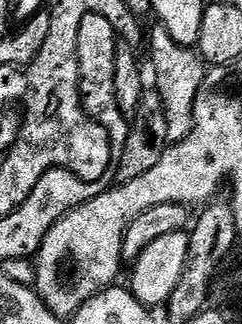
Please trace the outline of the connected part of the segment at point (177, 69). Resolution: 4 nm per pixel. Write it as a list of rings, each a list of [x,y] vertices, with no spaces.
[[[158,24],[153,25],[152,39],[147,39],[146,47],[152,53],[152,78],[154,89],[164,105],[166,124],[168,125],[169,143],[175,144],[183,140],[192,130],[194,104],[198,92],[204,83],[206,63],[195,49],[174,44],[170,40],[170,32],[166,32]]]

